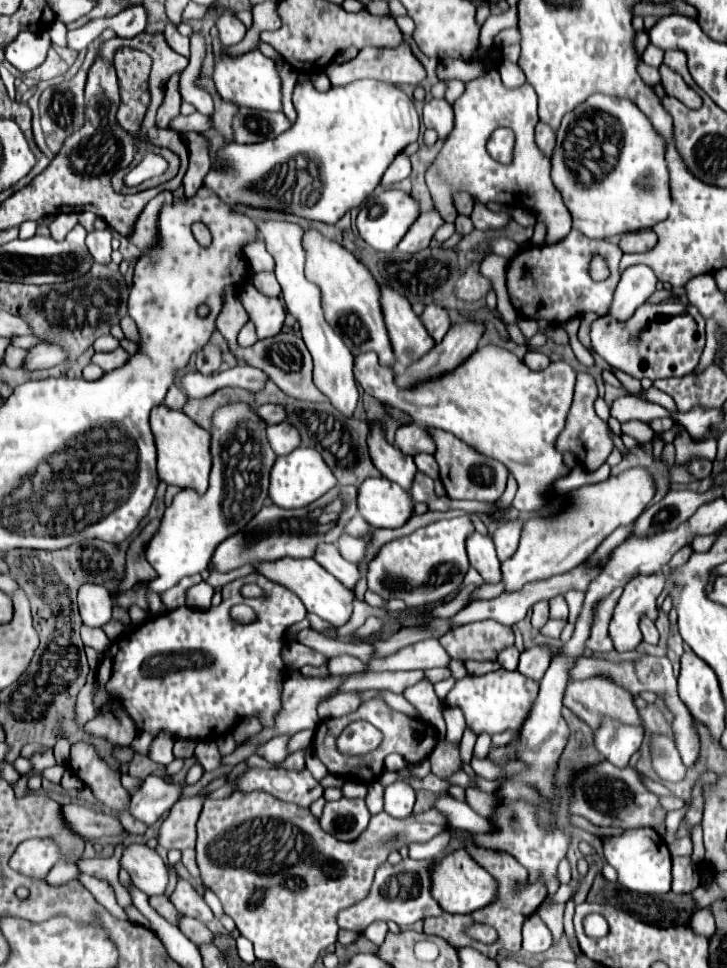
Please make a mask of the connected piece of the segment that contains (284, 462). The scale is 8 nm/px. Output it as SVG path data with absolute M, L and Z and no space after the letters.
M297 447L291 455L277 457L273 469L271 469L271 487L269 487L269 497L273 499L275 505L283 509L297 509L313 503L321 495L325 495L331 487L337 485L337 479L333 471L323 463L321 455L313 451L311 447Z

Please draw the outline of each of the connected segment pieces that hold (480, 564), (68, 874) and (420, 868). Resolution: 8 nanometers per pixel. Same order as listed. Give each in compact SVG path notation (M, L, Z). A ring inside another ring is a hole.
M473 533L467 539L467 555L471 567L479 571L479 575L485 579L485 583L499 583L501 581L501 569L499 569L499 559L495 553L495 545L491 537Z
M57 863L51 871L49 871L49 875L47 875L47 883L49 885L63 885L63 883L67 883L67 881L71 881L71 879L77 879L77 875L79 875L81 871L79 871L79 867L75 865L75 863Z
M405 859L397 865L383 863L375 873L369 897L365 897L363 903L355 903L353 907L339 911L337 913L337 925L341 929L363 933L367 929L367 925L377 921L377 919L395 921L401 929L405 929L405 927L411 927L419 919L437 917L443 913L443 909L431 897L429 889L431 889L431 879L429 879L429 863L427 861Z

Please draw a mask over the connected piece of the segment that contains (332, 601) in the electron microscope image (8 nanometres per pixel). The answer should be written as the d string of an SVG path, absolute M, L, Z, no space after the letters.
M281 559L277 563L255 563L253 569L265 575L267 579L293 591L303 601L309 613L319 615L331 625L345 625L353 613L353 605L351 605L353 593L341 581L337 581L331 573L325 573L315 559Z

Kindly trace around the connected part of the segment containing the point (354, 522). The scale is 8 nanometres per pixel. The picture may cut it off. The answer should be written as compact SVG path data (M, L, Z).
M355 515L355 517L345 525L345 533L353 535L353 537L363 537L363 535L367 535L367 531L371 531L371 527L369 527L369 523L365 523L365 521L361 519L361 515Z

